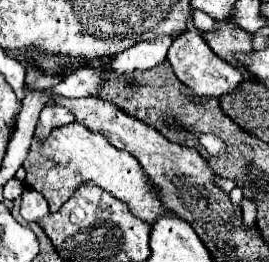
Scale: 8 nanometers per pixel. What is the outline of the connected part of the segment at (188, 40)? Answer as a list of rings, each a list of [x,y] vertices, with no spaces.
[[[193,20],[188,24],[188,32],[174,38],[166,60],[172,64],[178,80],[182,84],[190,86],[196,96],[216,96],[216,98],[220,98],[220,96],[232,92],[232,88],[238,88],[244,80],[240,70],[236,70],[234,66],[224,62],[220,56],[216,56],[212,52],[212,48],[208,48],[208,44],[204,44],[204,38],[196,30]]]

